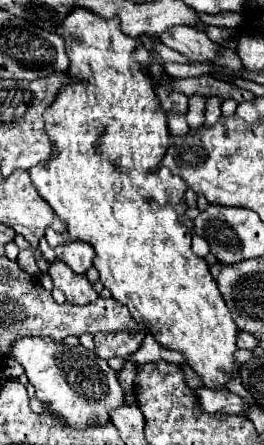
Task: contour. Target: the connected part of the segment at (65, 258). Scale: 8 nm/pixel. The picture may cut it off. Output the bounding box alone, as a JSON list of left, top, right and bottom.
[55,241,95,273]

